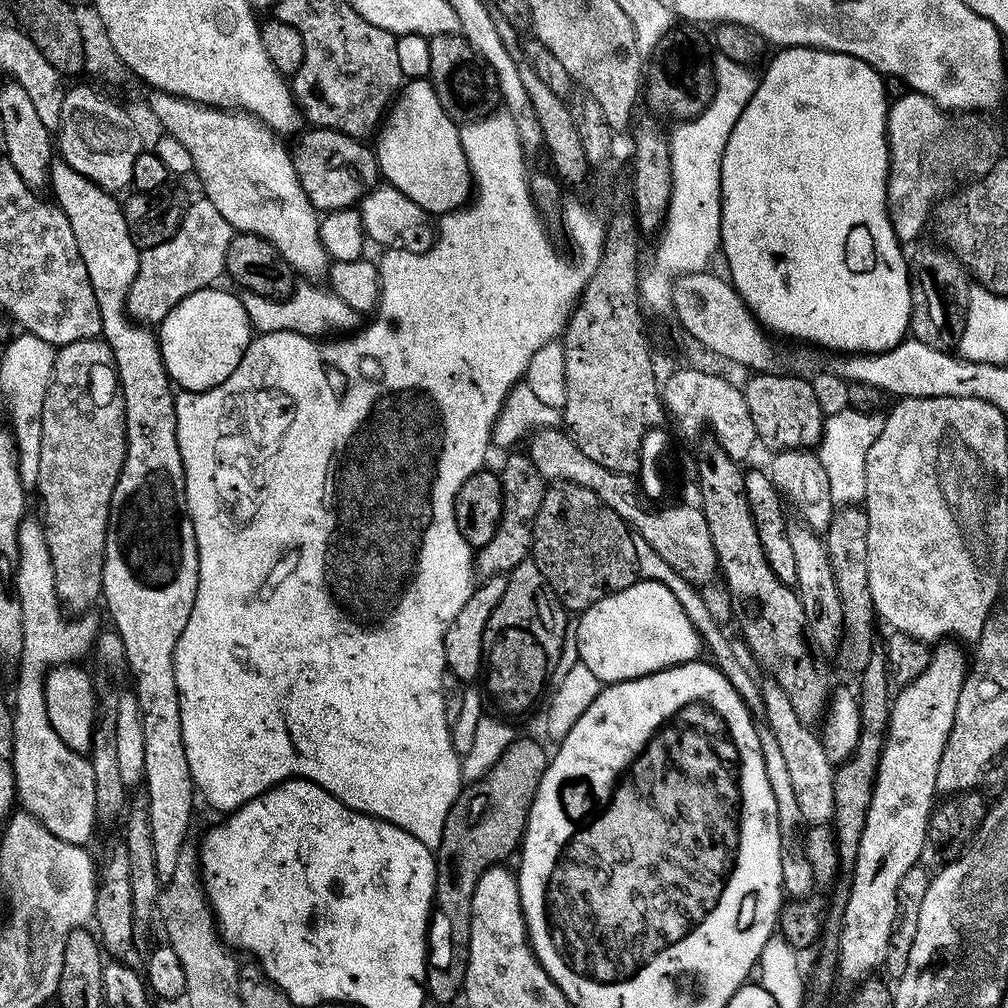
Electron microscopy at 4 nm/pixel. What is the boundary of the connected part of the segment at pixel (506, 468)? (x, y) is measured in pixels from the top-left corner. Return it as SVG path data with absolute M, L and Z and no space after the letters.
M526 454L512 456L501 468L498 468L504 505L498 526L494 530L494 538L486 546L482 546L474 556L474 572L481 581L491 576L504 576L514 570L523 560L529 559L532 550L532 531L534 518L538 518L538 506L542 506L546 481L534 466L534 462Z

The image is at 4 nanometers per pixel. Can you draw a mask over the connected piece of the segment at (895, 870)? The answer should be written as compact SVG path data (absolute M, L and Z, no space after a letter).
M940 642L931 649L929 664L924 672L918 674L911 683L903 685L901 691L895 693L888 714L888 735L884 738L884 749L878 753L880 765L876 768L876 781L870 784L872 797L870 810L866 814L866 830L862 830L862 842L858 842L856 865L850 874L850 891L844 925L840 927L840 964L838 960L838 976L844 980L863 982L873 975L875 968L883 969L890 946L891 932L898 917L898 888L906 872L921 863L926 852L928 840L928 819L932 817L934 801L937 799L936 779L938 778L938 762L944 753L946 738L950 734L950 726L954 726L954 709L958 706L958 694L962 690L962 682L970 667L969 661L955 648L952 642Z

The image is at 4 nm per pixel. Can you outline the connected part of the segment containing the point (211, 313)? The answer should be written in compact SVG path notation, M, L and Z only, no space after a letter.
M213 286L195 291L170 310L158 326L160 353L172 382L187 392L218 387L234 372L252 341L243 299Z

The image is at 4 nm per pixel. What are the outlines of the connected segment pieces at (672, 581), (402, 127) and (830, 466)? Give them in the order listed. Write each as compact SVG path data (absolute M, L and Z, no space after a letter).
M633 533L631 541L634 542L635 556L636 561L638 562L639 570L637 575L643 580L664 584L664 586L674 594L674 597L678 600L684 612L686 612L689 620L693 622L694 627L700 633L703 645L707 649L708 647L710 648L714 656L712 657L713 663L738 691L739 697L746 703L747 708L751 710L752 702L763 702L764 695L761 685L759 683L756 685L751 672L745 668L739 656L734 653L734 648L731 642L726 638L722 630L723 625L711 614L705 604L703 595L699 591L696 593L695 588L697 587L691 581L682 578L682 576L679 575L668 562L663 561L663 559L651 549L650 544L646 542L641 535Z
M411 80L401 87L381 130L377 133L377 138L378 144L375 144L374 151L379 162L381 177L400 193L406 194L429 215L441 216L448 212L455 212L469 203L474 185L468 159L462 150L459 127L442 110L431 81Z
M849 407L825 419L818 455L822 466L826 466L826 478L830 478L833 505L856 506L863 501L866 490L866 454L870 446L874 446L874 438L878 438L883 425L883 419L879 415L855 412Z

